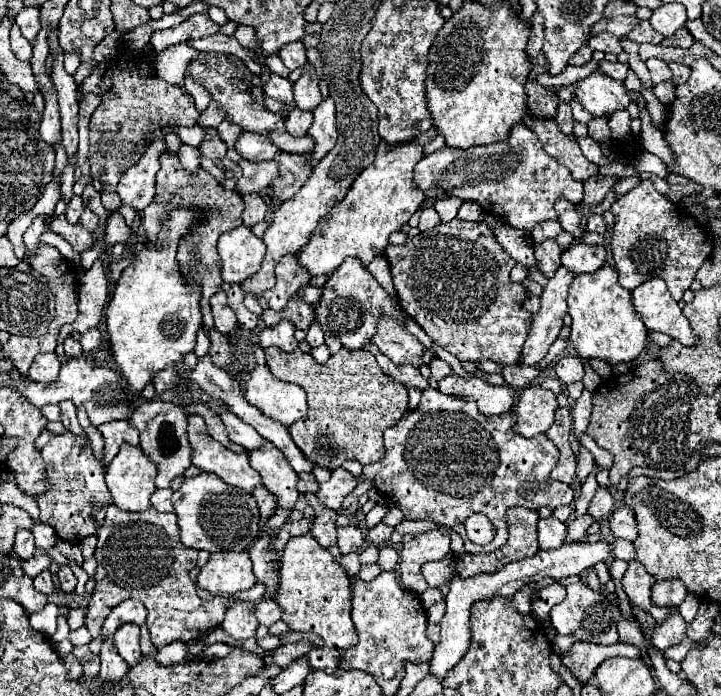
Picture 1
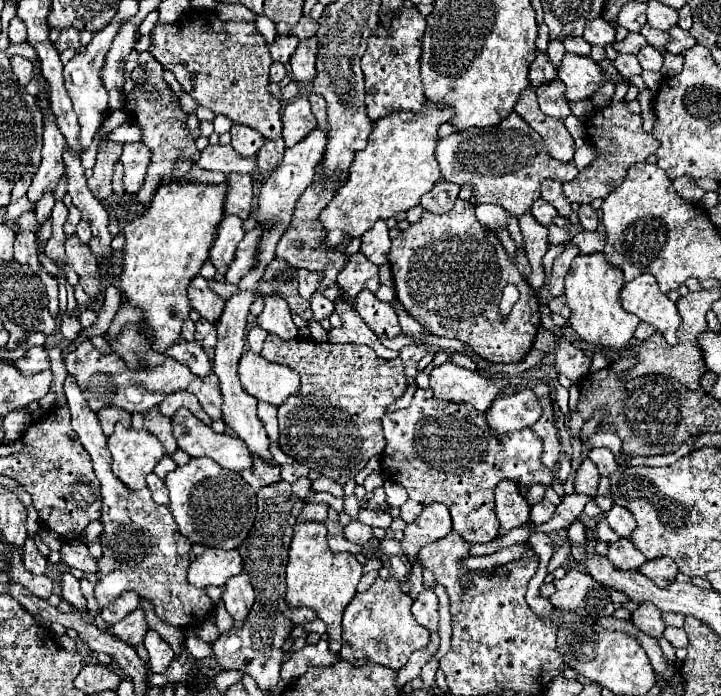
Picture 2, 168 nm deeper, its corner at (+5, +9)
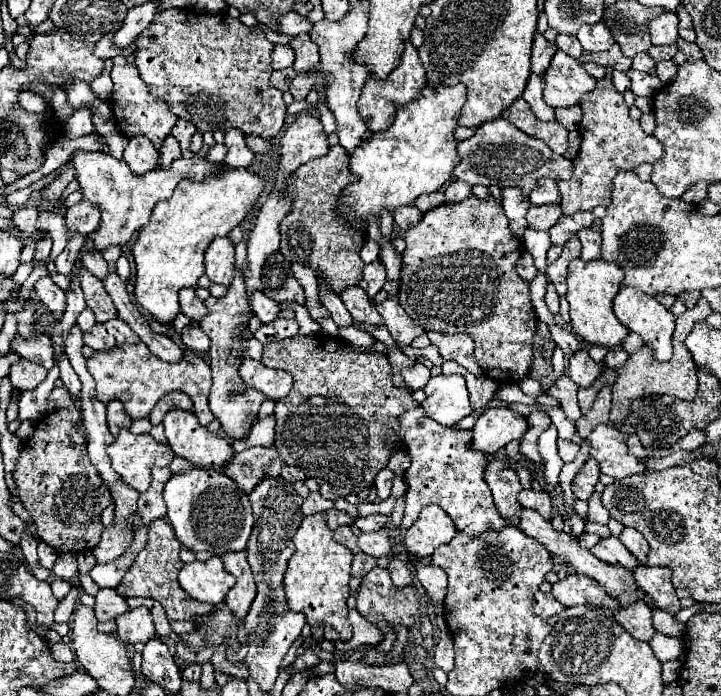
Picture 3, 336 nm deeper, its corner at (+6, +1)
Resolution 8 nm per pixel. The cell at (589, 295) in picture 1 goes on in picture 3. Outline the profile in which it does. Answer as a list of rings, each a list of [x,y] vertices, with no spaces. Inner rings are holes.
[[[573,259],[569,263],[569,275],[567,275],[567,301],[571,307],[571,325],[573,331],[583,337],[587,343],[601,345],[601,347],[619,347],[621,341],[627,337],[627,327],[619,323],[619,319],[613,313],[613,297],[621,289],[625,273],[617,263],[607,263],[603,259],[597,261],[583,261],[583,259]]]

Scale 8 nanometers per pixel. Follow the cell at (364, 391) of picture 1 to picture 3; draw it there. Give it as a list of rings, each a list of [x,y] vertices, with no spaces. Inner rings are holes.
[[[315,333],[311,337],[295,335],[293,339],[267,343],[261,361],[267,367],[289,371],[295,379],[289,395],[275,405],[275,447],[281,459],[287,465],[299,465],[307,477],[317,479],[321,495],[331,501],[351,493],[357,495],[365,487],[371,487],[375,475],[387,467],[389,457],[393,455],[393,449],[385,449],[389,447],[389,433],[393,431],[395,437],[399,437],[399,417],[403,411],[419,407],[419,403],[415,403],[407,393],[407,387],[399,389],[393,385],[387,357],[367,347],[353,347],[339,337]]]

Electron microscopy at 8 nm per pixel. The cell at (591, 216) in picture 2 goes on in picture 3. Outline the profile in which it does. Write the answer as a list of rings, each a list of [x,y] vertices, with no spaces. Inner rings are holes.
[[[583,211],[583,213],[575,213],[575,215],[563,215],[553,229],[549,230],[551,243],[553,245],[563,245],[573,233],[591,227],[593,223],[593,213],[591,211]]]

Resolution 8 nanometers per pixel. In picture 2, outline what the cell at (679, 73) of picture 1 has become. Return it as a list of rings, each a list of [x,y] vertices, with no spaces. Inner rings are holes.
[[[664,53],[664,65],[660,69],[662,77],[674,77],[682,71],[682,55],[672,55],[672,53]]]

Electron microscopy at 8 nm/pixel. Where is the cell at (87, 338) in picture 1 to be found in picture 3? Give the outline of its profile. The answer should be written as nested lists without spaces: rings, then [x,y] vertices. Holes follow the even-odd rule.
[[[85,307],[85,309],[81,311],[81,315],[77,317],[77,325],[79,325],[83,331],[87,331],[87,329],[91,329],[91,327],[95,325],[95,315],[93,315],[93,311],[91,311],[89,307]]]

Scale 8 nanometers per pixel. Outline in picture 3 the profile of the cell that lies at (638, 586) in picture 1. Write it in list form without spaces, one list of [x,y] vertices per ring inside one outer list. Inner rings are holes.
[[[603,537],[595,547],[591,547],[591,553],[609,565],[619,565],[627,569],[635,569],[639,561],[625,549],[625,545],[617,537]]]

